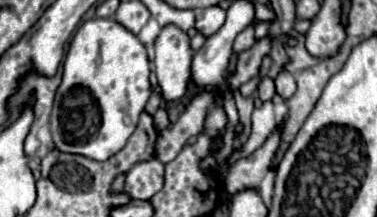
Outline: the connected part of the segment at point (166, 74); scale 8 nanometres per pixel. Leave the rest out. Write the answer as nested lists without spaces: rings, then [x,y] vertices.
[[[164,26],[158,38],[154,40],[154,50],[154,68],[158,84],[162,88],[164,104],[168,100],[182,98],[190,80],[190,68],[194,58],[190,36],[178,26]]]

